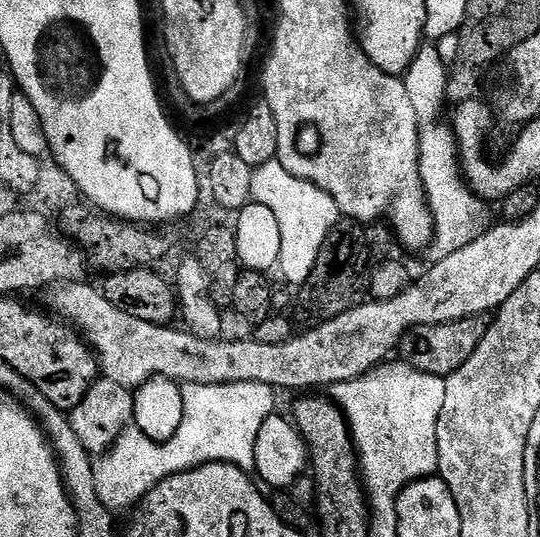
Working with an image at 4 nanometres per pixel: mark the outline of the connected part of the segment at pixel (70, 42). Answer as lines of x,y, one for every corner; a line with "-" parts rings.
73,16
49,20
41,28
41,36
37,36
37,80
56,100
72,104
90,100
101,88
101,80
105,80
105,56
101,56
101,44
97,44
93,28
82,20
73,20

